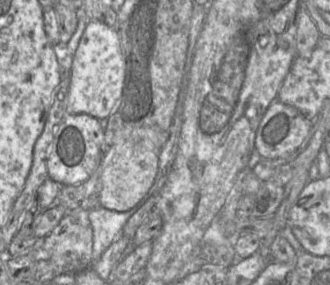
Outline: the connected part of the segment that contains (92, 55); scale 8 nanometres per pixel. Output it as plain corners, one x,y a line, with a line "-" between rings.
89,20
72,61
66,114
86,113
97,119
108,118
122,97
125,76
126,61
117,29

